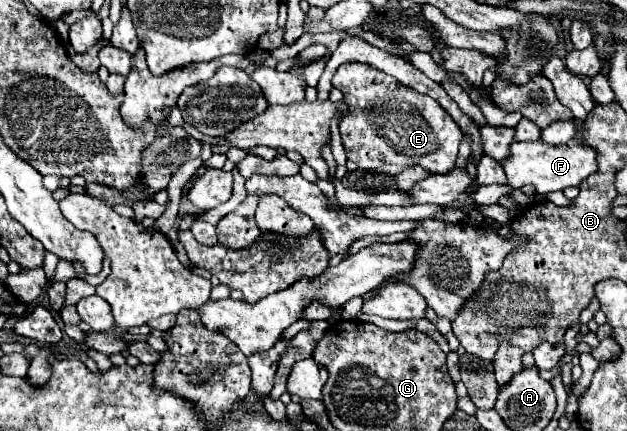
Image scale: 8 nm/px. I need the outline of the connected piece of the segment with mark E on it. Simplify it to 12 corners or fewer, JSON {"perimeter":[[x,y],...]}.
{"perimeter":[[359,61],[333,87],[357,167],[455,169],[463,133],[431,97]]}

